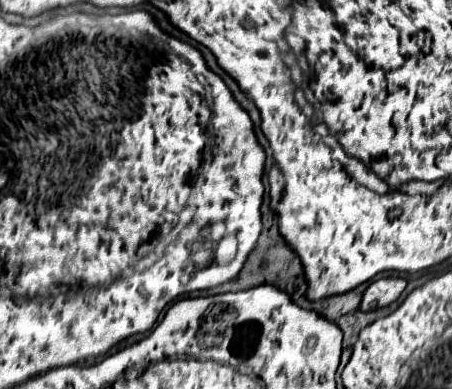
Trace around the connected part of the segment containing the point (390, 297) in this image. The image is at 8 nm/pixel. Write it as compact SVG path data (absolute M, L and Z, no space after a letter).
M383 277L383 279L373 281L365 289L359 309L361 311L371 311L371 309L385 307L385 305L393 303L403 293L405 285L407 285L407 281L401 279L401 277Z

